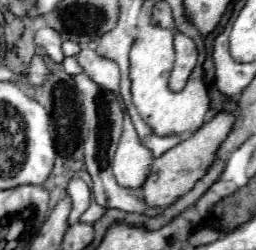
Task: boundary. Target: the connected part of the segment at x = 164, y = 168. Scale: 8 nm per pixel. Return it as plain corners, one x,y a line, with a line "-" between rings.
219,112
213,120
209,120
207,124
203,124
195,134
187,136
183,142
179,142
177,146
173,146
171,150
167,150
163,156
155,158
149,170
149,176
145,180
145,184
141,186
143,190
143,200
147,202
147,206
153,208
167,208
171,206
177,198
181,198
183,194
187,194
195,182
207,172
207,168
211,166
215,152
219,148
219,144
227,138
227,134
231,132
235,122
233,114
227,112

